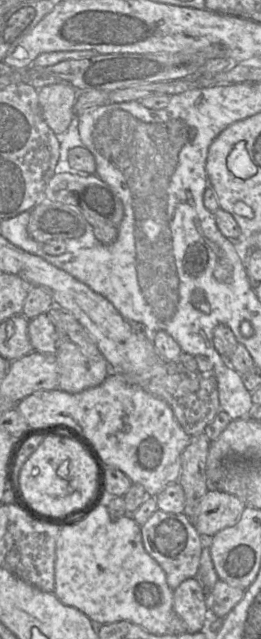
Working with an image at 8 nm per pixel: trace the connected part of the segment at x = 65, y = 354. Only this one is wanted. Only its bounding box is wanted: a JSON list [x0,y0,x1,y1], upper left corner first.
[54,339,111,393]

